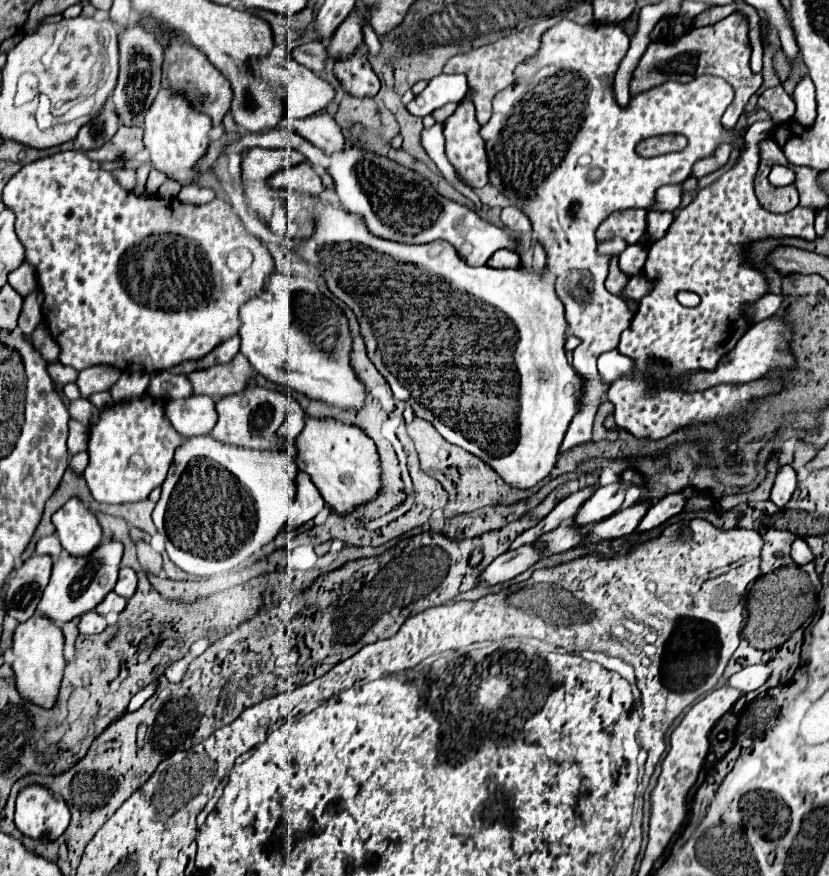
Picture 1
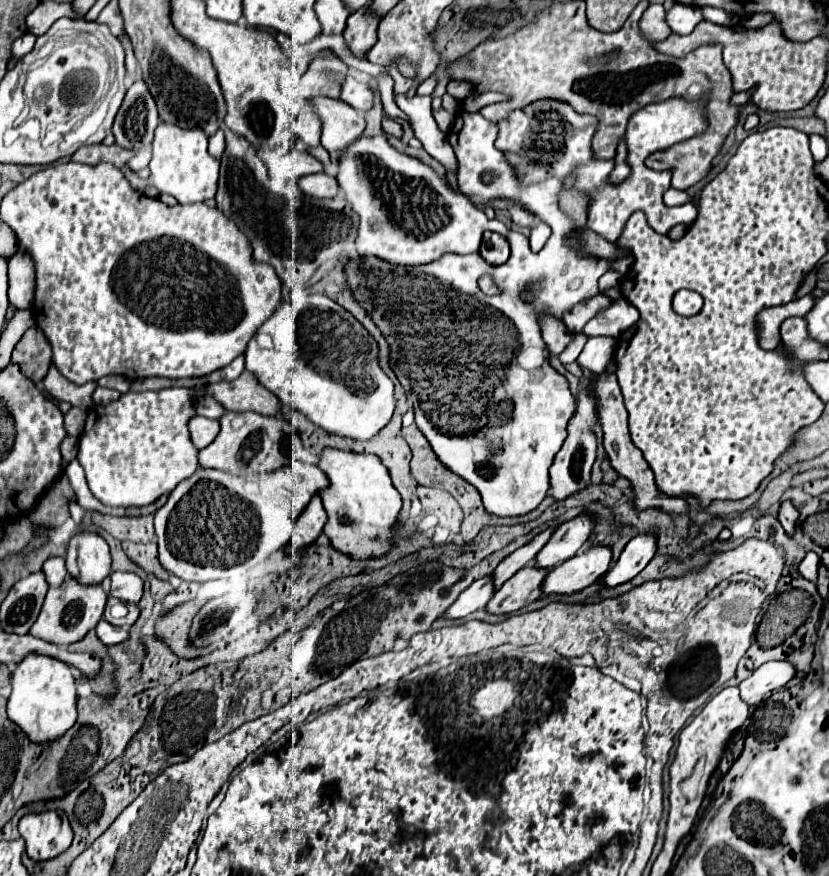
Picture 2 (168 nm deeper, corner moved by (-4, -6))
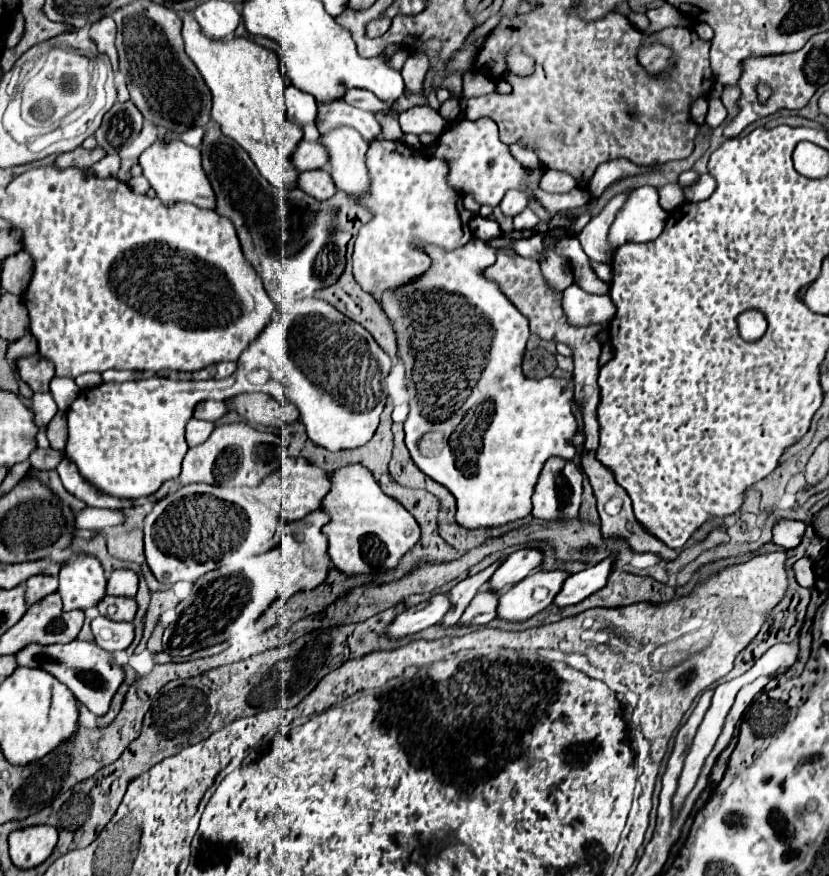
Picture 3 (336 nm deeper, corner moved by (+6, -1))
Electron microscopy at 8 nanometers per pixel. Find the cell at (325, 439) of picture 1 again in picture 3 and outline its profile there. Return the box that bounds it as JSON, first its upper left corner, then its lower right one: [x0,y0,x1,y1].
[322,465,420,575]

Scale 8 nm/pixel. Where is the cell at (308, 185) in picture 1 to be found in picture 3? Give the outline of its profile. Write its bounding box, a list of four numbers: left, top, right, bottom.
[298,169,338,199]

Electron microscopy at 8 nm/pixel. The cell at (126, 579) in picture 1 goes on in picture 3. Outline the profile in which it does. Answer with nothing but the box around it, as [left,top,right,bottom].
[108,569,138,597]

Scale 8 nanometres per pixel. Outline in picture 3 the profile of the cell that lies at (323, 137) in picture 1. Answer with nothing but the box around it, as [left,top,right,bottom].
[284,85,318,125]

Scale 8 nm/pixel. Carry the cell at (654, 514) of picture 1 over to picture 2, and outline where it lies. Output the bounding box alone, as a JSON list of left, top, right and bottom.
[602,530,658,586]

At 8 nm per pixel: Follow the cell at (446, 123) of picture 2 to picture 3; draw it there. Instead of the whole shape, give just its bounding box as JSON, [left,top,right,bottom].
[402,53,428,93]

